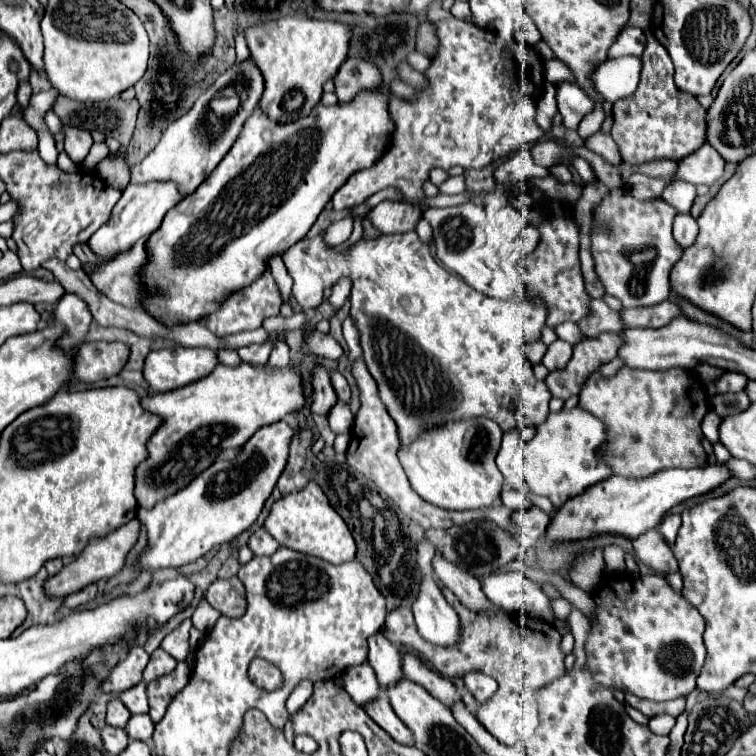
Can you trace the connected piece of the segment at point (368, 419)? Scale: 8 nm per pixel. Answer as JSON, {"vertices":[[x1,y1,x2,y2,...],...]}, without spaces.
{"vertices":[[355,360,351,374,357,382,359,388,359,412,355,414,355,424,353,424,353,436,345,454,347,466,357,468,357,472,361,472,363,476,367,476,369,480,373,480,399,508,405,516,409,516,413,522,417,522,423,530,429,528,451,528,455,524,465,524,471,520,491,520,501,528,509,528,515,530,511,524,511,510,505,508,503,504,497,504,497,508,479,508,479,510,465,510,465,512,449,512,443,508,437,508,429,502,425,502,409,484,399,460,397,460,397,448,399,448,399,432,397,432,397,424,395,420,389,416,385,404,381,404,379,392,377,392,377,382,373,380,373,376,369,374,369,370,365,368,363,360]]}

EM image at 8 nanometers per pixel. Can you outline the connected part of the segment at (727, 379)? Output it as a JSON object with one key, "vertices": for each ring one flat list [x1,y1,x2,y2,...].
{"vertices":[[725,372,719,380,715,380,713,384,707,386,707,394,715,396,715,394,723,394,723,392,741,392,747,382,749,382,749,378,741,376,739,372]]}

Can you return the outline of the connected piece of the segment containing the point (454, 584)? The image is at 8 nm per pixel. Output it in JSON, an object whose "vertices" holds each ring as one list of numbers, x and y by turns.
{"vertices":[[435,552,435,556,433,556,433,570,435,570,437,578,443,582,443,586,453,590,453,594,469,610,479,612,479,610,491,610,493,608,493,604,481,592,481,582,477,578,473,578,471,572,465,572,463,568,457,568,455,564,449,564,441,556,441,552]]}

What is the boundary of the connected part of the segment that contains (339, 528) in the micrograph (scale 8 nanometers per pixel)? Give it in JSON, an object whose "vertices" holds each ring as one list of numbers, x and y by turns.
{"vertices":[[313,480,303,490,291,492,273,504,271,514,265,520,265,530,281,546,293,548,293,550,309,554,309,556,317,556,331,564,349,562,355,558,355,552,357,552,347,524,341,520,341,516,337,516,335,508,329,504,327,496,321,492,319,484]]}

